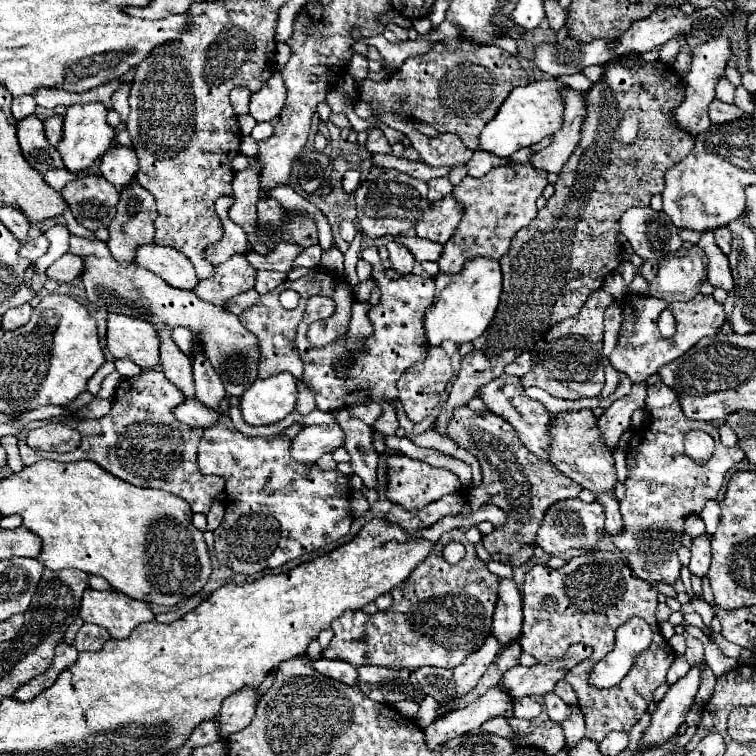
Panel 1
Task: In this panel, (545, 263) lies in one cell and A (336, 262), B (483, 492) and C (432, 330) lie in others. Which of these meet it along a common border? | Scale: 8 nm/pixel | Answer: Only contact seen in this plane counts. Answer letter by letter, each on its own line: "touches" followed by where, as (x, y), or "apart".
A: apart
B: touches (450, 417)
C: touches (498, 304)

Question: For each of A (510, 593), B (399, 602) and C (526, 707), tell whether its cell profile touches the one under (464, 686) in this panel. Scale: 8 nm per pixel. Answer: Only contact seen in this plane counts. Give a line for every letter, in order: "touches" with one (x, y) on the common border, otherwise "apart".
A: touches (496, 639)
B: touches (472, 652)
C: apart

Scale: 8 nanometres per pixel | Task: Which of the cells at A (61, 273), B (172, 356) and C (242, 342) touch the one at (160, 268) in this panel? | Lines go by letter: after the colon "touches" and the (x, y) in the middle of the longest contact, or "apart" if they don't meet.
A: apart
B: apart
C: touches (162, 278)

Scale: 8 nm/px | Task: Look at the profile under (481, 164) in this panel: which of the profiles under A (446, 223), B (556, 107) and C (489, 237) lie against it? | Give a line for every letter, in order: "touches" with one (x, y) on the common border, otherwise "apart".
A: apart
B: touches (493, 154)
C: touches (489, 171)

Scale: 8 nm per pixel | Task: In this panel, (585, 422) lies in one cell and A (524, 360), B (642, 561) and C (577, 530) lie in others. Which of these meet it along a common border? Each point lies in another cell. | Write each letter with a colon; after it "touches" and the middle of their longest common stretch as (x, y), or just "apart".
A: apart
B: touches (622, 521)
C: touches (604, 513)

